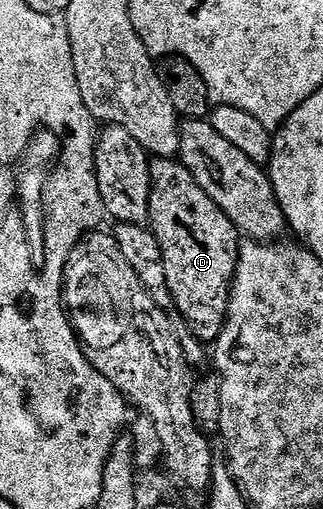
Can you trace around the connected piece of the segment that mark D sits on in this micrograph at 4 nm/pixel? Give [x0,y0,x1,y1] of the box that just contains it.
[149,157,240,343]

